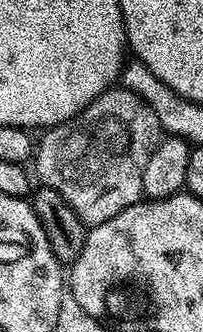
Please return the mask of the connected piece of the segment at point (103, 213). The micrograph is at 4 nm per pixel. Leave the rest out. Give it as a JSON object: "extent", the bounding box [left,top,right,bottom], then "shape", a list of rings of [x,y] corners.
{"extent":[32,87,163,227],"shape":[[[111,87],[92,102],[91,105],[59,125],[52,125],[41,134],[32,158],[32,169],[43,186],[52,191],[60,191],[64,195],[64,203],[76,211],[82,224],[93,227],[112,219],[120,211],[132,207],[143,200],[142,176],[144,167],[148,167],[148,159],[152,159],[152,151],[156,151],[158,142],[163,136],[160,119],[132,91],[121,87]]]}

